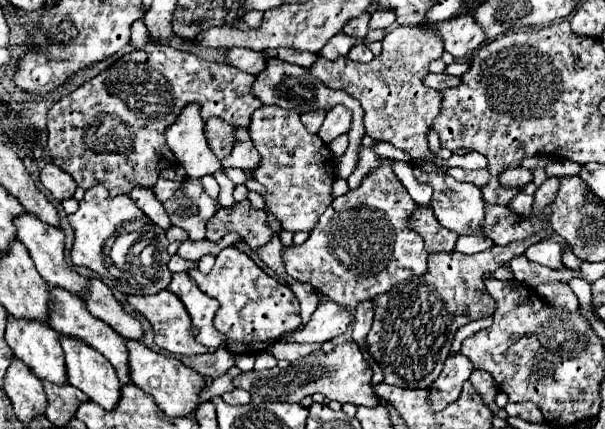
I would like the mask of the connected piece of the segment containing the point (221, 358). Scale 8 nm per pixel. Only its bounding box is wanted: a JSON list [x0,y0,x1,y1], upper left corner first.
[182,348,236,378]

